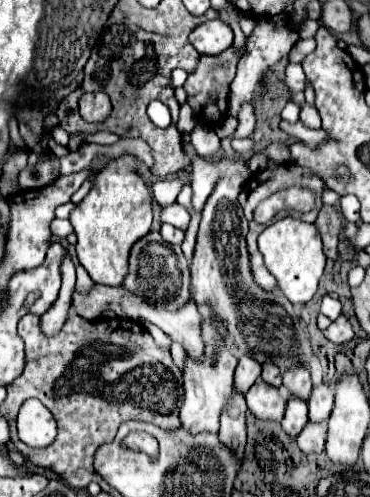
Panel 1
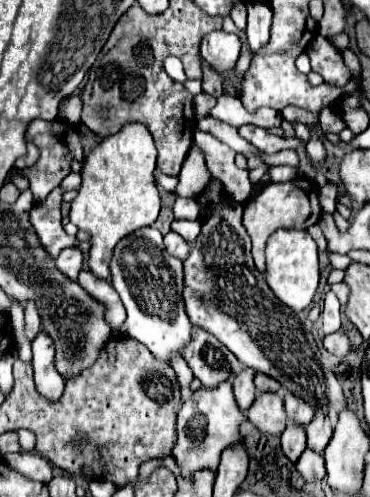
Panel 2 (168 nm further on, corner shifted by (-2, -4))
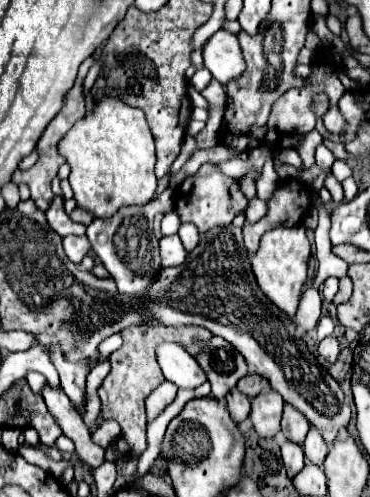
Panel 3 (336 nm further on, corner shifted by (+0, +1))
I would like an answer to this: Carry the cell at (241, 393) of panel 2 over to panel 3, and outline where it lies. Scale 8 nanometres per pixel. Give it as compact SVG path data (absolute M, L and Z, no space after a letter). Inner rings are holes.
M231 388L231 392L227 394L227 404L229 404L229 412L235 422L243 422L249 416L251 400L243 396L243 392L239 392L237 388Z

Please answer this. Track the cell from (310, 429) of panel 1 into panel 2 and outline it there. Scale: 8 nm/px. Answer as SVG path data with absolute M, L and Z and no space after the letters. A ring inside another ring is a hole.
M307 449L301 455L301 461L297 461L297 471L301 473L301 477L305 481L317 481L325 477L325 461L321 453L311 453L311 449Z

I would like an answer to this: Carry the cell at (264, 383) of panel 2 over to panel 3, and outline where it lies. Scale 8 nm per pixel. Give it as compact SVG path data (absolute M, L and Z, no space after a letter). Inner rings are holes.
M247 374L237 382L237 388L247 394L249 398L257 396L259 392L267 392L271 388L271 384L267 384L267 380L263 380L259 374Z

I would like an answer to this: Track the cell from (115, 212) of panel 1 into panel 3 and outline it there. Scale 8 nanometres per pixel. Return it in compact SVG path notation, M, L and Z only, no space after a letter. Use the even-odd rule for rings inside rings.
M103 98L91 114L67 132L59 142L59 152L71 164L69 184L77 208L93 214L93 218L111 218L123 206L143 206L155 198L155 144L139 108Z

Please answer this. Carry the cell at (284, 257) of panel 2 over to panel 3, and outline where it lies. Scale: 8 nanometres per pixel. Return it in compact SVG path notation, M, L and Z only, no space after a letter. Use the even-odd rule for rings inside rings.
M293 226L293 228L273 228L263 234L261 246L257 254L251 260L253 274L257 278L259 288L265 292L265 296L279 306L287 316L293 316L297 312L299 296L303 290L303 284L307 282L307 262L311 256L311 244L305 234L305 226Z

